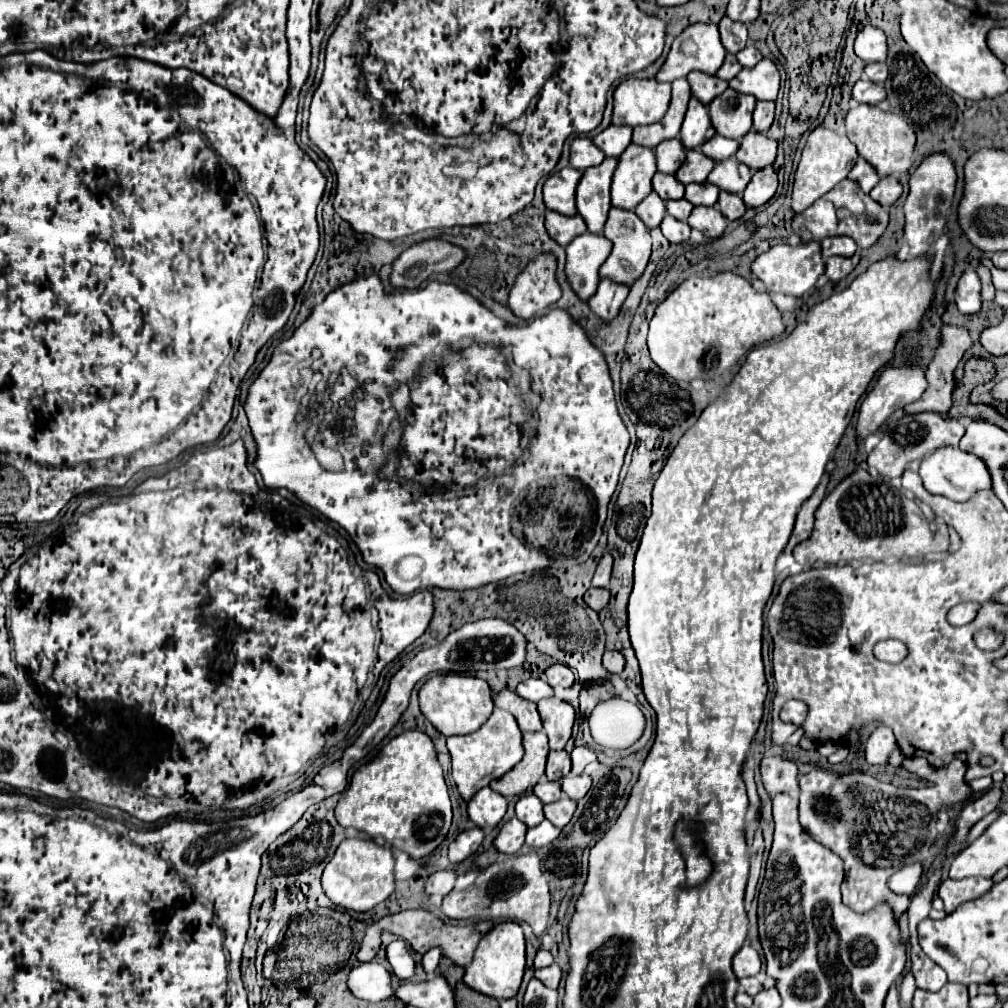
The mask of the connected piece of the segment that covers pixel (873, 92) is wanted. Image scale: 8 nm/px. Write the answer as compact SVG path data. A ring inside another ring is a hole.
M860 79L856 85L854 85L854 99L858 103L868 103L868 105L878 105L880 101L886 99L886 89L882 85L876 85L868 79Z

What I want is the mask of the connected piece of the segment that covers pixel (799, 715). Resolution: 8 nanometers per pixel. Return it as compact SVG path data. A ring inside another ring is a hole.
M793 699L783 706L780 712L780 719L783 722L788 720L800 726L806 718L807 711L808 707L803 701Z

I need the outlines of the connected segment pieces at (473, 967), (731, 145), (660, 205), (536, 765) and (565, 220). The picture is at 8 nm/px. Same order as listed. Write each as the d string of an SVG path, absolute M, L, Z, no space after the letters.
M502 921L484 935L480 945L476 947L472 963L466 967L464 983L470 989L476 989L478 993L484 993L494 999L510 999L516 997L522 975L526 967L526 945L524 945L524 933L518 921Z
M714 135L708 143L704 143L702 147L702 153L706 157L710 157L712 161L720 163L724 159L730 159L734 153L738 151L738 141L734 139L726 139L726 137L720 137L720 135Z
M650 193L636 209L634 213L642 219L642 223L648 227L648 229L654 229L662 223L664 215L666 215L666 205L664 201L656 195L656 193Z
M524 733L524 759L504 777L490 783L490 789L504 797L516 797L532 789L544 775L548 757L548 737L540 733Z
M556 211L546 213L546 231L548 235L562 247L566 247L574 237L586 233L586 223L580 219L580 215L566 217Z

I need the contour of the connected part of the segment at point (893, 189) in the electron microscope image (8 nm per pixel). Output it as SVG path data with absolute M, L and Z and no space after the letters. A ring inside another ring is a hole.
M884 177L880 183L870 191L870 197L878 201L882 207L890 207L902 193L902 185L898 183L896 177Z

